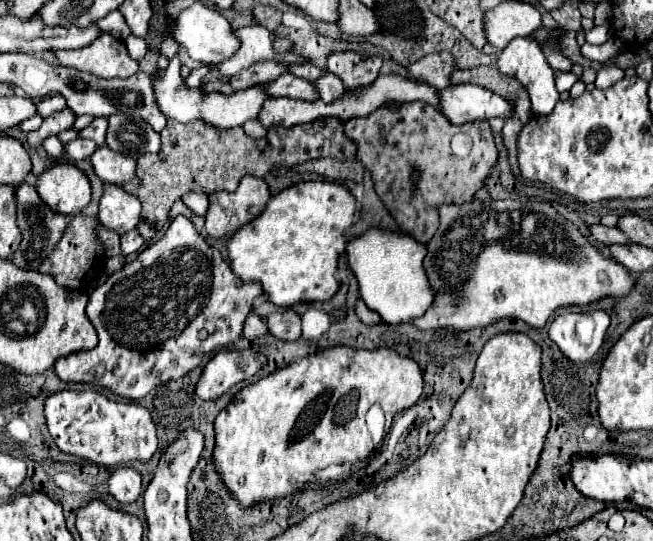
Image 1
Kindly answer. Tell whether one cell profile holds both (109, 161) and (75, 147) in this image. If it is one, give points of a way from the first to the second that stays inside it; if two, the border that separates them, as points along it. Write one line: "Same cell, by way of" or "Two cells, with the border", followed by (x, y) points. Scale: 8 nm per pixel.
Two cells, with the border (89, 160), (92, 157), (92, 154), (95, 154), (96, 150), (99, 147)

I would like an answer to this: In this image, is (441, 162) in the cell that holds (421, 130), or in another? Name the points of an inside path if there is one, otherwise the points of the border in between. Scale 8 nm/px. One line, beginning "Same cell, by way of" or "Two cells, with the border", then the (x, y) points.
Same cell, by way of (417, 154)

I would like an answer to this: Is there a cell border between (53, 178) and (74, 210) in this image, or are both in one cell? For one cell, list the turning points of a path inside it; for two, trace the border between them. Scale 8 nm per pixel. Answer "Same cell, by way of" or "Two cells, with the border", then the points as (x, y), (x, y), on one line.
Same cell, by way of (57, 177)

